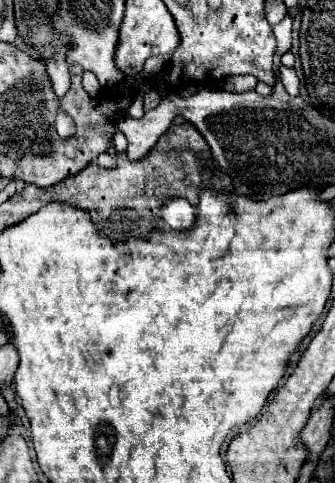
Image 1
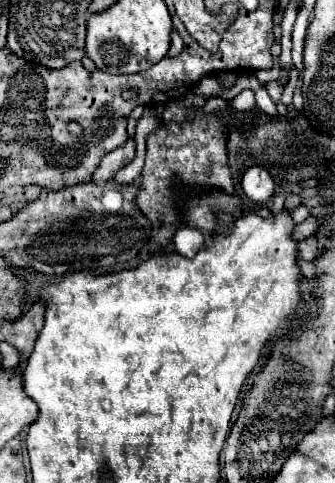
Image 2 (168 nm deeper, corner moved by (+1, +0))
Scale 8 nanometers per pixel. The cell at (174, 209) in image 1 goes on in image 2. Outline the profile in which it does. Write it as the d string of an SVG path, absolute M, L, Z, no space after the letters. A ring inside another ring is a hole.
M183 226L183 228L177 230L173 242L175 242L175 248L177 248L179 254L183 254L187 258L193 258L205 246L205 236L199 228Z

